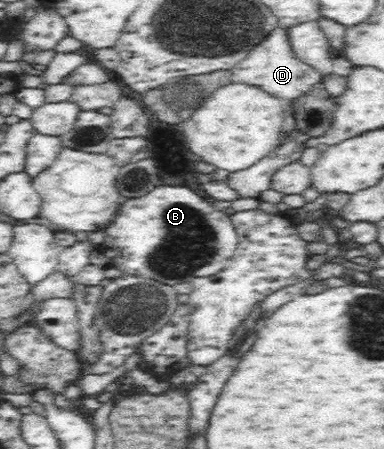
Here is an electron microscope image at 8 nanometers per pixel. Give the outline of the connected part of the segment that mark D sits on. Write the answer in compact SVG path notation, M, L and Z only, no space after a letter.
M281 26L273 29L273 33L269 33L269 37L265 37L265 41L261 41L261 45L251 49L249 55L231 69L231 75L233 75L231 79L235 79L235 83L257 87L271 97L283 101L287 99L286 103L301 97L303 93L307 93L311 86L321 82L323 77L314 67L294 56L286 30Z

